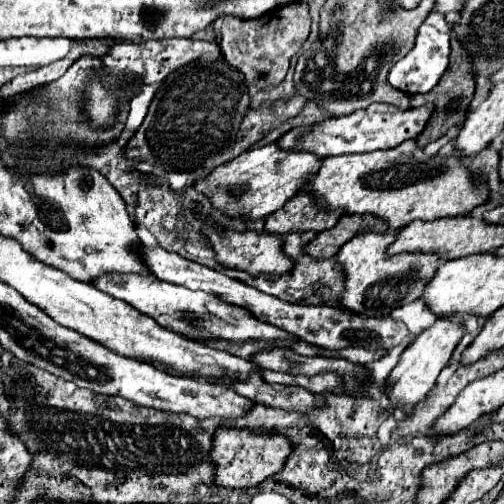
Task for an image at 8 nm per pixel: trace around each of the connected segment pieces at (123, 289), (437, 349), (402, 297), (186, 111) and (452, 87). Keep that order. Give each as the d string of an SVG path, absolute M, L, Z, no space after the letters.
M104 274L104 278L96 278L92 286L96 286L104 294L110 294L112 298L128 302L138 312L154 318L160 326L172 332L178 332L182 336L204 336L204 338L214 336L214 338L226 338L226 340L236 340L236 342L244 342L248 338L268 338L268 340L288 338L284 330L254 318L248 310L242 310L240 306L226 304L214 294L192 292L184 286L160 282L158 278L150 274L142 274L142 276L140 274Z
M438 318L438 322L434 322L420 336L416 336L414 342L402 352L400 362L394 366L394 370L390 372L390 378L388 378L388 396L402 398L400 406L392 404L394 410L398 410L398 414L406 416L428 394L428 390L436 384L440 370L450 360L450 356L452 356L452 352L458 346L462 336L464 336L462 322L450 320L450 318Z
M398 230L394 232L366 232L352 238L348 244L340 248L336 260L346 270L346 290L342 294L342 304L348 306L356 314L368 316L388 316L392 310L410 304L424 294L424 286L428 286L428 278L436 274L440 258L430 252L404 252L396 256L388 256L388 246L396 240Z
M190 62L164 80L142 126L130 138L126 158L170 158L170 172L196 172L208 158L228 150L230 136L234 142L248 106L246 84L232 66L226 62Z
M456 44L452 48L452 54L450 54L450 66L446 70L446 74L442 76L442 80L438 82L438 86L434 86L428 94L416 94L410 98L410 104L412 106L424 106L426 102L432 102L436 106L426 130L416 138L418 146L426 146L428 142L432 140L438 140L440 136L444 136L450 128L454 128L458 122L462 122L466 118L466 112L470 108L468 102L472 102L472 96L474 96L474 88L476 88L476 74L470 66L470 58L468 58L468 52L462 50L460 44Z

